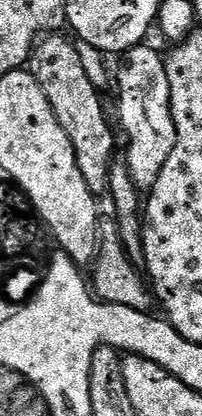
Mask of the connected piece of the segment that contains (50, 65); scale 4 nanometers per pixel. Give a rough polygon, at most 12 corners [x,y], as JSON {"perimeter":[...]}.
{"perimeter":[[44,36],[30,69],[74,144],[108,194],[116,138],[77,43]]}

